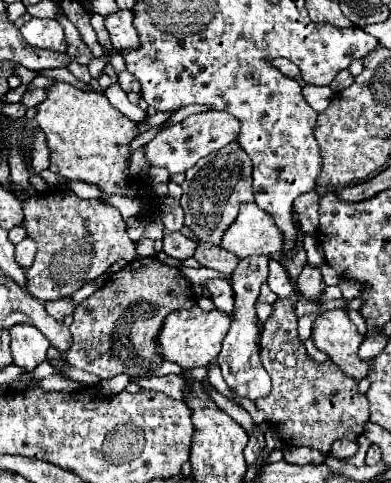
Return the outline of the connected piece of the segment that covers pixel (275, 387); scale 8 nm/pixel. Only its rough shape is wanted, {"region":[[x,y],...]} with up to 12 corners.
{"region":[[298,297],[278,299],[256,401],[288,447],[358,441],[368,399],[298,337]]}

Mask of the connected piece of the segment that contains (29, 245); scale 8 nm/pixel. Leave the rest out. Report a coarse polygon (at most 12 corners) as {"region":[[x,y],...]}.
{"region":[[30,237],[16,245],[16,263],[32,267],[36,243]]}

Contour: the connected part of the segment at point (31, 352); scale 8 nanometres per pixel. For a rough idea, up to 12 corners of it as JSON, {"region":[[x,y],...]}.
{"region":[[32,325],[10,329],[14,365],[34,371],[50,341]]}

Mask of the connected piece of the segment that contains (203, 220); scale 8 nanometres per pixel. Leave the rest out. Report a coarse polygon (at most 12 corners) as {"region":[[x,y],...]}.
{"region":[[240,143],[186,173],[180,205],[198,243],[220,245],[254,201]]}

